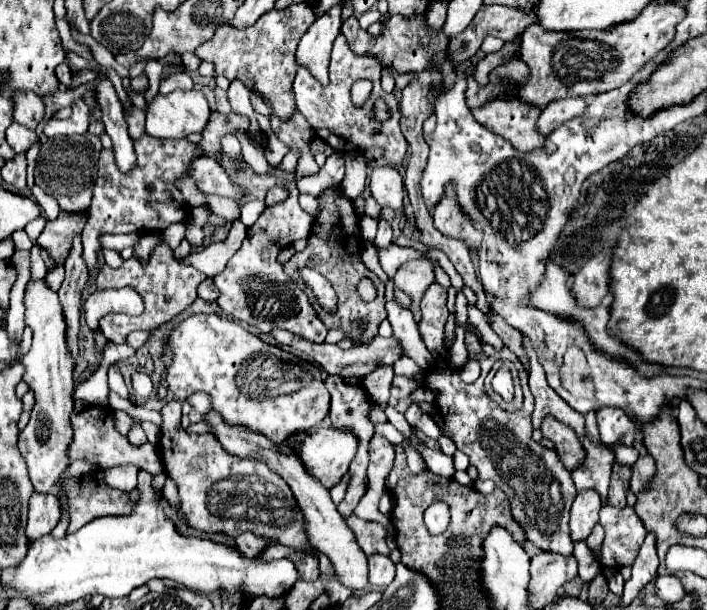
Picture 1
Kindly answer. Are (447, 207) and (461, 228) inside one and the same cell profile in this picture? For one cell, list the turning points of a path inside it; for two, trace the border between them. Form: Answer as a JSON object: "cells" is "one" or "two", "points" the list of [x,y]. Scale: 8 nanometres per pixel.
{"cells":"one","points":[[454,214]]}

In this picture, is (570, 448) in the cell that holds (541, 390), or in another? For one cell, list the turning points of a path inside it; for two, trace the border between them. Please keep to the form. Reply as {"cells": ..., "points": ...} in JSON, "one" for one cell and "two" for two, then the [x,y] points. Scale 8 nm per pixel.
{"cells":"two","points":[[540,428],[542,422],[548,416],[552,416],[554,420],[560,421],[560,424],[565,424],[568,428],[572,429],[572,432],[579,436]]}

